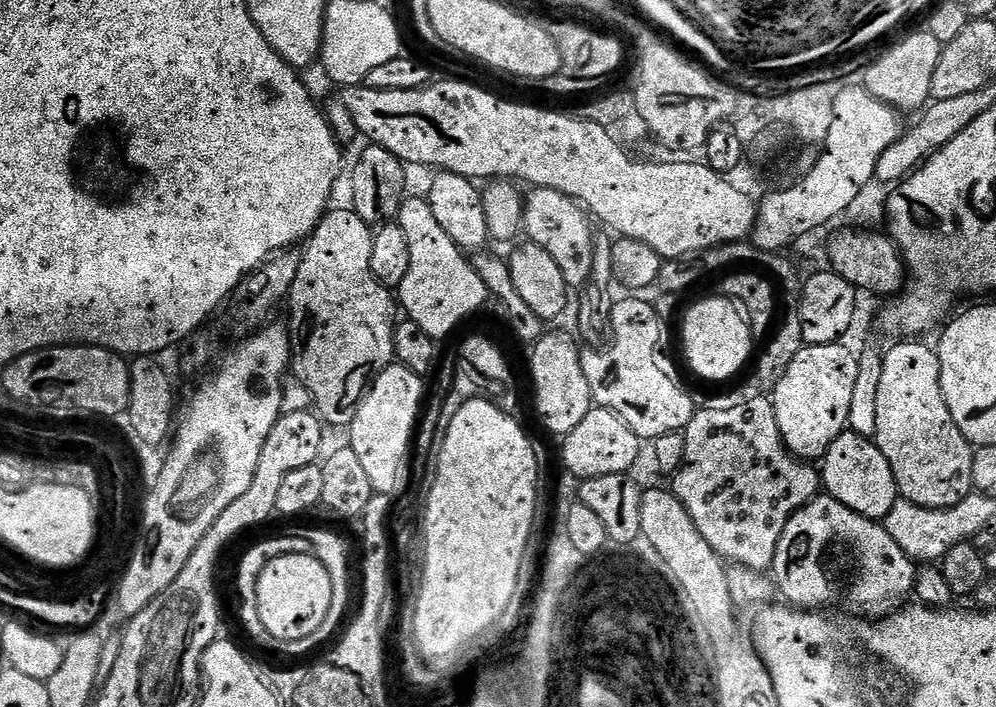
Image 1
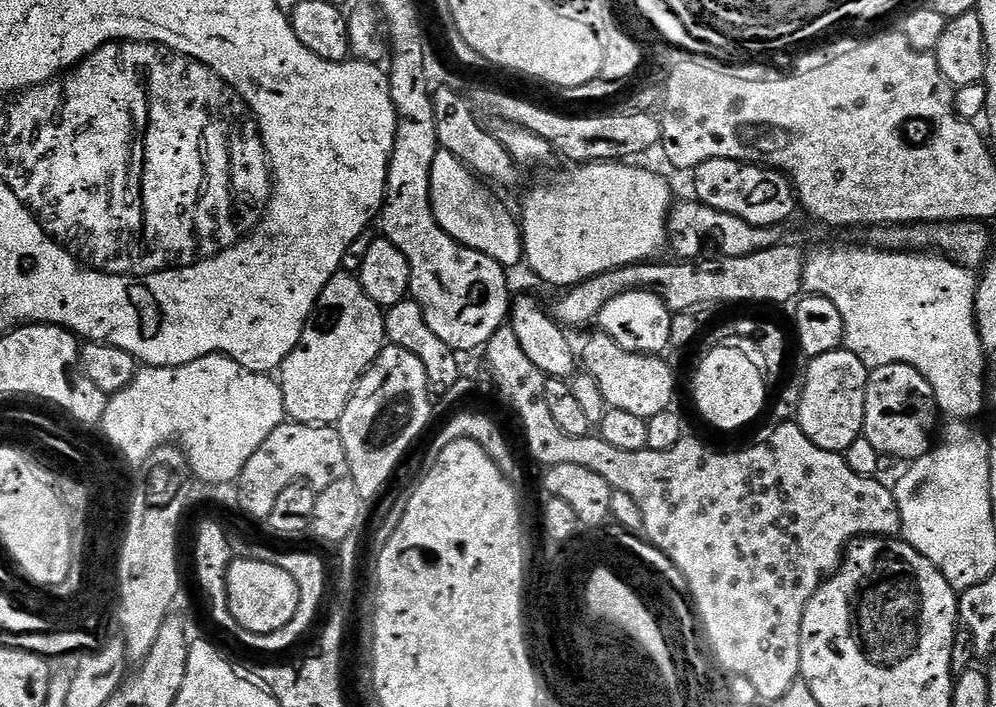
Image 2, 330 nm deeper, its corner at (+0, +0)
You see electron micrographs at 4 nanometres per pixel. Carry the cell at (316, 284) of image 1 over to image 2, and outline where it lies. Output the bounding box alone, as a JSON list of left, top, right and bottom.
[278,270,385,425]

